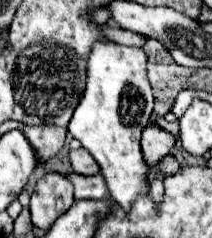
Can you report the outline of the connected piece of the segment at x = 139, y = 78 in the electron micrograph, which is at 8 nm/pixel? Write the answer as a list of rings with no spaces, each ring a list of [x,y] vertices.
[[[96,40],[90,48],[88,54],[88,64],[86,64],[86,90],[82,94],[82,100],[78,108],[74,110],[74,116],[68,124],[68,132],[80,140],[80,144],[94,156],[94,160],[100,166],[102,176],[106,178],[110,196],[120,202],[120,206],[132,204],[132,200],[138,194],[148,192],[146,186],[146,170],[148,166],[142,162],[142,152],[140,152],[140,134],[150,122],[150,114],[154,108],[154,98],[152,98],[152,88],[146,78],[146,54],[140,48],[130,48],[116,44],[112,40]]]

